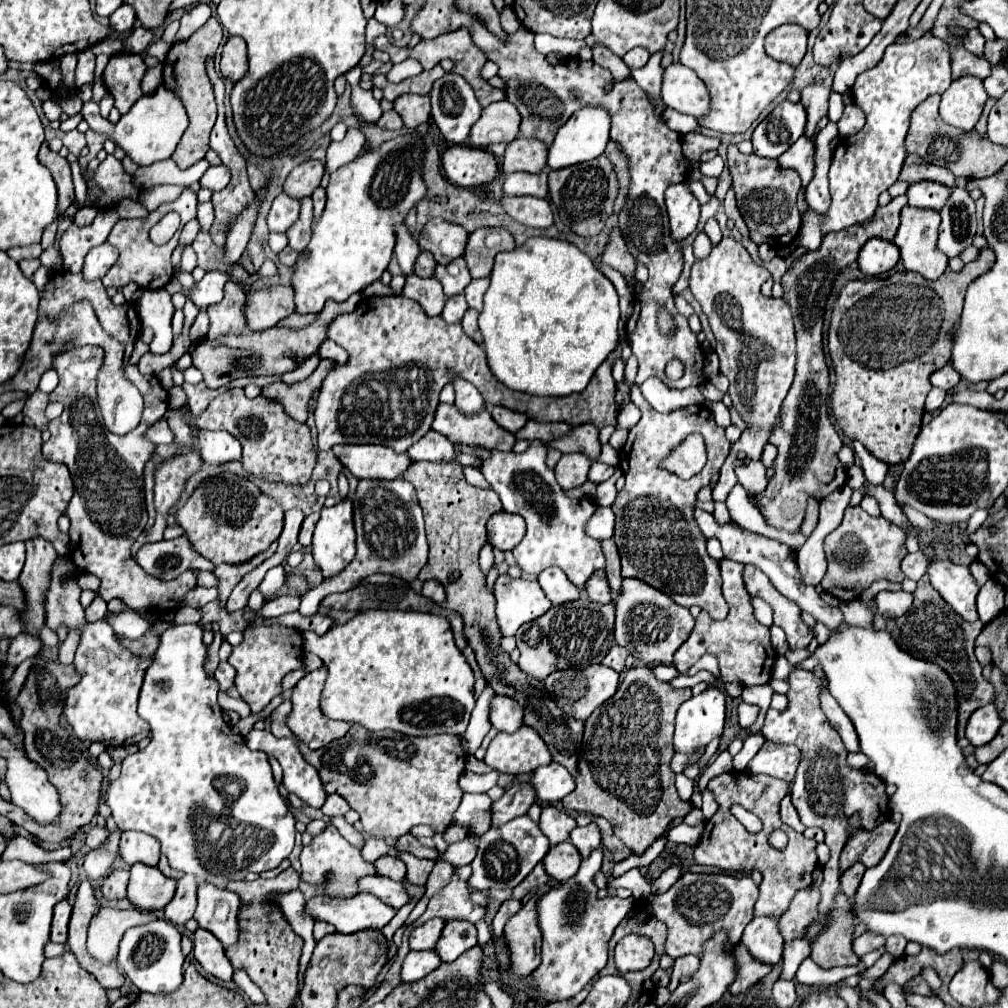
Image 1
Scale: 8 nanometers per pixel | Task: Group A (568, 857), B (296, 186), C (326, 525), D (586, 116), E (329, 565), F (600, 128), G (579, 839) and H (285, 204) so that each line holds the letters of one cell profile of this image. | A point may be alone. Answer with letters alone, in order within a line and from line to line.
A
B
C E
D F
G
H

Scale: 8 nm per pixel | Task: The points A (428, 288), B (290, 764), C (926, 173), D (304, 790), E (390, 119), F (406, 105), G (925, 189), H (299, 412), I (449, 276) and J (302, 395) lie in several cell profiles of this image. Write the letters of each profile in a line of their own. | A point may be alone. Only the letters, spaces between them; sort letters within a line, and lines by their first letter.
A
B D
C
E
F
G
H J
I

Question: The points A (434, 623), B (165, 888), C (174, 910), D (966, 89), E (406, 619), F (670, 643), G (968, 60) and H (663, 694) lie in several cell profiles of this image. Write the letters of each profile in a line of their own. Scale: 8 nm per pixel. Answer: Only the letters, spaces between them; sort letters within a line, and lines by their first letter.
A E
B
C
D
F
G
H

